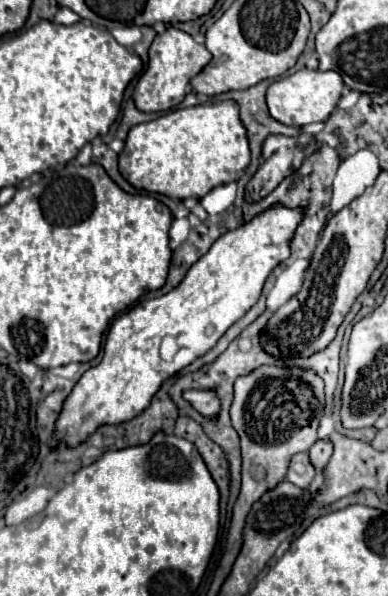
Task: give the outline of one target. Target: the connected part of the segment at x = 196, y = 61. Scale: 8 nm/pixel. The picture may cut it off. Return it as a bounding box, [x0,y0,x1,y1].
[133,27,211,113]

